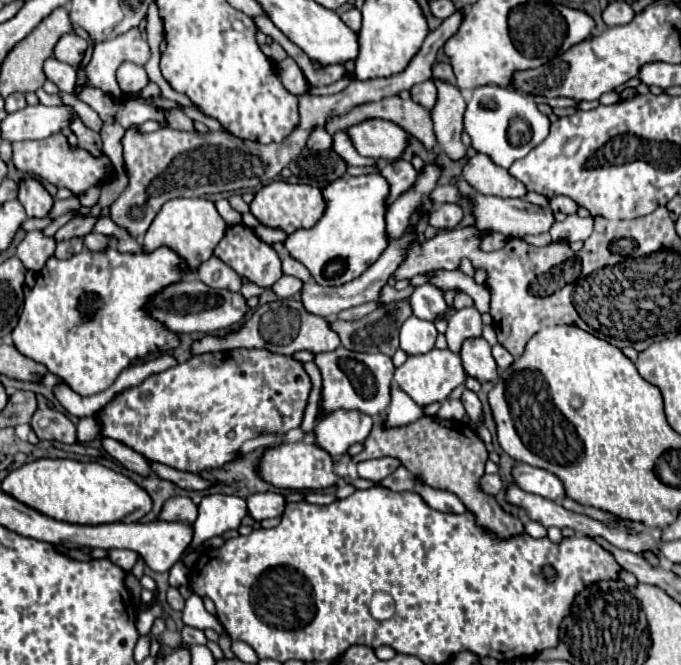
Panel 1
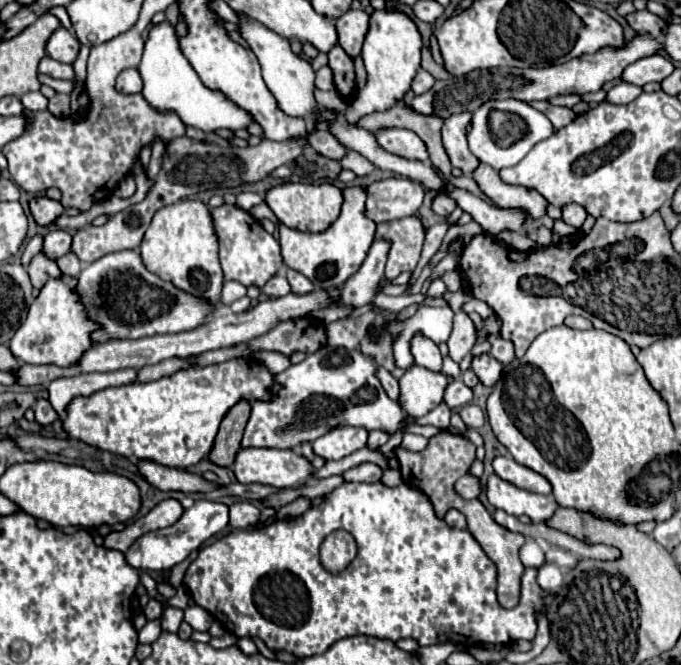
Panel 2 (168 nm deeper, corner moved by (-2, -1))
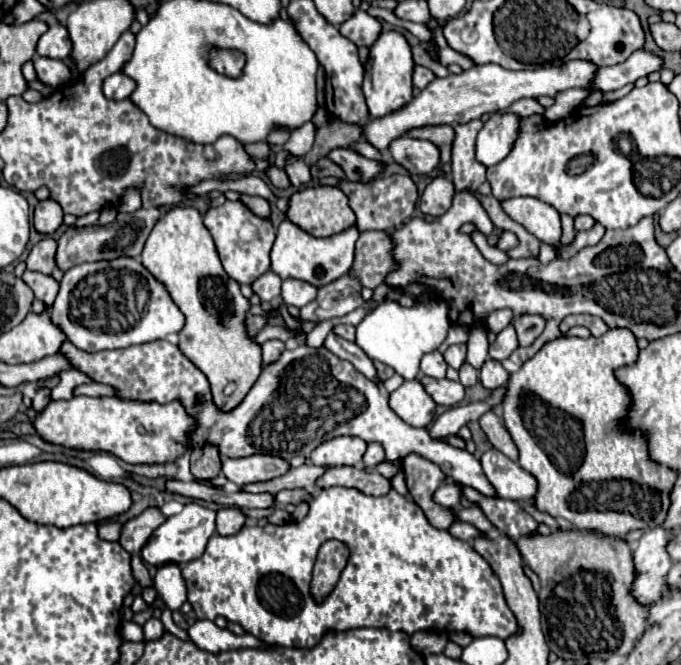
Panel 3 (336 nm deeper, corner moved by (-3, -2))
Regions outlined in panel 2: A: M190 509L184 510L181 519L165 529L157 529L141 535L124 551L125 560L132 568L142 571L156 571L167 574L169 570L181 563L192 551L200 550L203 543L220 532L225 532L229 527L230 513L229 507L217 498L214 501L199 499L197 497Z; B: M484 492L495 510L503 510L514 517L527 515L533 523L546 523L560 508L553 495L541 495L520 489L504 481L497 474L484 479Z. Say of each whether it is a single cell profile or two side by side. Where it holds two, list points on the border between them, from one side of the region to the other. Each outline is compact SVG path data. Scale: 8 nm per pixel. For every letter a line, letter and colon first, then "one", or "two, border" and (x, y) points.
A: one
B: one

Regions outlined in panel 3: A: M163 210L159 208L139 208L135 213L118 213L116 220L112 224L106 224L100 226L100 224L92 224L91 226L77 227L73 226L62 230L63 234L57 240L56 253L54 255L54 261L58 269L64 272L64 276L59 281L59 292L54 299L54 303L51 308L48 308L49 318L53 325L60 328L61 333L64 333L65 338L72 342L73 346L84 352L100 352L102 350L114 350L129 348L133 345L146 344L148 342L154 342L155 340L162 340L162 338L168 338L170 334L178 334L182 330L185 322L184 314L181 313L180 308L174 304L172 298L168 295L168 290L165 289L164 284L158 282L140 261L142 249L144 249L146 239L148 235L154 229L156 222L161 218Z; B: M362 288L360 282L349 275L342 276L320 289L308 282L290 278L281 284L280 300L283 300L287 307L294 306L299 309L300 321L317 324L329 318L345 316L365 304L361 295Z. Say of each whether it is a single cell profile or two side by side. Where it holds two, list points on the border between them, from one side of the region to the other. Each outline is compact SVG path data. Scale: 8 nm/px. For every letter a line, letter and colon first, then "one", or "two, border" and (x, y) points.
A: two, border (139, 259), (120, 256), (110, 260), (86, 261), (74, 265), (64, 272)
B: two, border (319, 289), (316, 296), (299, 309)

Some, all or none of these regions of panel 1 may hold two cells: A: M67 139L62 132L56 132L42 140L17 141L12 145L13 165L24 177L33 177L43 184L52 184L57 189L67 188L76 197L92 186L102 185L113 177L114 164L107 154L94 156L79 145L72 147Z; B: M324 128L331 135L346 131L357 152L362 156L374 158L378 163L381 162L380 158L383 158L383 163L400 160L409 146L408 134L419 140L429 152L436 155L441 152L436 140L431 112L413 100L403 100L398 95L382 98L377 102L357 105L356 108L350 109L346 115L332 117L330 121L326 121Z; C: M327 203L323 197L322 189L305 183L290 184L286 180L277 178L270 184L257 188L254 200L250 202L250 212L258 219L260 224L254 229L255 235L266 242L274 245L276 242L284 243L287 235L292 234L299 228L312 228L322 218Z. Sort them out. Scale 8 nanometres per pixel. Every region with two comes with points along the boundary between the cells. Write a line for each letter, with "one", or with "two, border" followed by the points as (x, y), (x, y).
A: one
B: two, border (346, 131), (354, 123), (359, 123), (365, 119), (380, 118), (394, 121), (408, 133)
C: two, border (260, 224), (278, 227), (288, 234)

